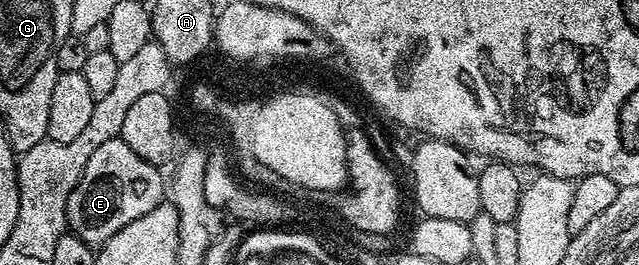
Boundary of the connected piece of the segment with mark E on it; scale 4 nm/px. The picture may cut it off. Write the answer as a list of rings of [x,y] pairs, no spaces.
[[[122,139],[109,140],[104,146],[92,150],[92,158],[82,171],[78,185],[72,190],[66,207],[66,222],[69,231],[79,236],[86,244],[101,246],[124,226],[144,218],[164,200],[164,180],[159,165],[144,162]]]

